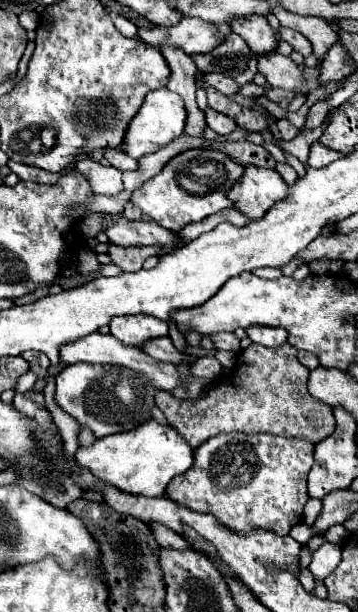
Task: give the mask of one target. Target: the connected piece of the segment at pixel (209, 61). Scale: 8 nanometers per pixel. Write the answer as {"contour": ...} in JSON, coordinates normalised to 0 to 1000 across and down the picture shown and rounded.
{"contour":[[[645,54],[606,80],[578,90],[539,90],[539,100],[561,119],[623,119],[668,136],[701,136],[718,119],[718,100],[690,70]]]}

